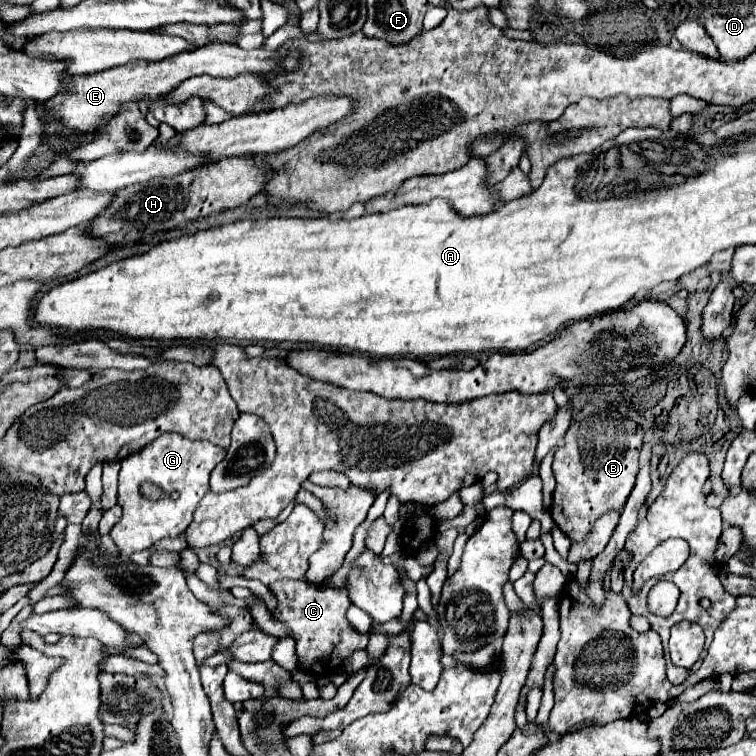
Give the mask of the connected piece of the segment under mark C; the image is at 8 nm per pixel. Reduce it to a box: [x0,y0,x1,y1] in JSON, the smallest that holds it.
[270,581,368,675]

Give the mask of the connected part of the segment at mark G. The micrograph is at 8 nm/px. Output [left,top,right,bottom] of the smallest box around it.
[110,433,226,555]

